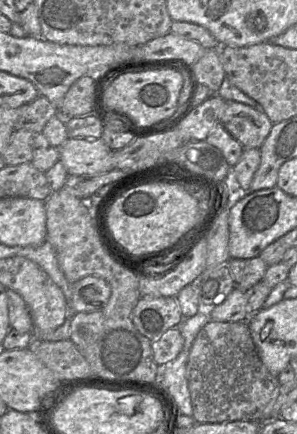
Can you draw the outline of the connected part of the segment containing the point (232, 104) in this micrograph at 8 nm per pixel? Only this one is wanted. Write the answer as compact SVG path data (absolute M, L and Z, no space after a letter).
M226 101L221 123L244 148L259 149L273 123L261 110L236 101Z

